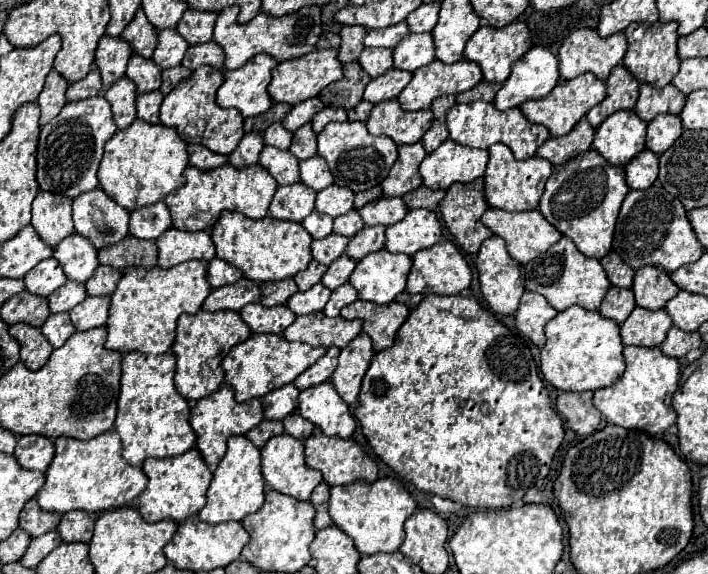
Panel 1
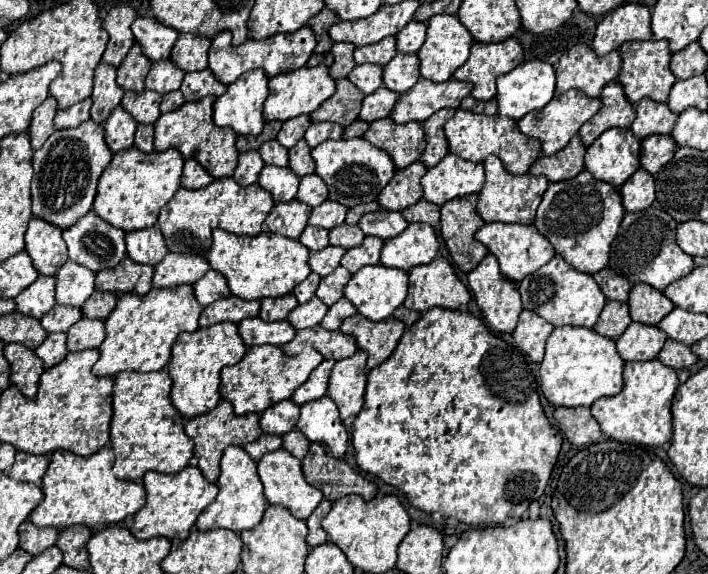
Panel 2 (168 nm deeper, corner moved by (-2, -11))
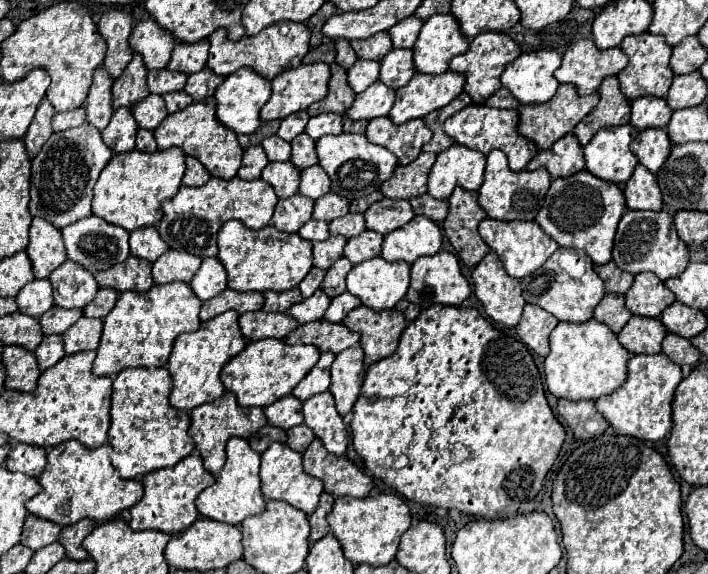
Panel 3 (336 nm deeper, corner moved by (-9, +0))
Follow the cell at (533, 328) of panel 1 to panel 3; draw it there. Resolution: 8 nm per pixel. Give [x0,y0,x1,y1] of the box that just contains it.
[516,304,558,356]

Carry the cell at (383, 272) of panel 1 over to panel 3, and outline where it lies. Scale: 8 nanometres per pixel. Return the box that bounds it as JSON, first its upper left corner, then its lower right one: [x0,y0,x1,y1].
[348,256,410,310]

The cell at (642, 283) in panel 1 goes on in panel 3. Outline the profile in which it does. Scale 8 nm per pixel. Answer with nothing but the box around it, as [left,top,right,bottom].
[624,272,676,318]

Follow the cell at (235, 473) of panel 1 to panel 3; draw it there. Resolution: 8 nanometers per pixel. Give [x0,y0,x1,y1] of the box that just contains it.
[196,438,266,524]

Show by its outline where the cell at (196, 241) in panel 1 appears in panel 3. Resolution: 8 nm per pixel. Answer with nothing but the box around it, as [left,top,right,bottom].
[152,250,200,284]

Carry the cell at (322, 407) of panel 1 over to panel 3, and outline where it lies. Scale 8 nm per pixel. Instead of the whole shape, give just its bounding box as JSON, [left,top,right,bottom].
[302,392,348,454]

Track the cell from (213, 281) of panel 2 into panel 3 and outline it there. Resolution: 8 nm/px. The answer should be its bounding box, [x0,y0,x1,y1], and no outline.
[190,258,226,300]

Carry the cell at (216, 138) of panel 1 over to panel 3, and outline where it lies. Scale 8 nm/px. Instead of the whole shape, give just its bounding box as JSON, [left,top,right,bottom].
[154,98,242,178]

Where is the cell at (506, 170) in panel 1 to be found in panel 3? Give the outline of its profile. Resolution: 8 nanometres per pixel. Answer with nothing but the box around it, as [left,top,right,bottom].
[478,150,550,220]

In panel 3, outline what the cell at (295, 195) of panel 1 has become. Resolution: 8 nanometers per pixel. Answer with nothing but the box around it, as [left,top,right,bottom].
[272,194,314,232]

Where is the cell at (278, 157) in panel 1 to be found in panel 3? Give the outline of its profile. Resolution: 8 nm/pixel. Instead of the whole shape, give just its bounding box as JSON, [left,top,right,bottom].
[262,162,300,198]

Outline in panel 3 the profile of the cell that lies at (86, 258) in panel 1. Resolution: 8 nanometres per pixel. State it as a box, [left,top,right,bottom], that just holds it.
[50,260,98,308]

